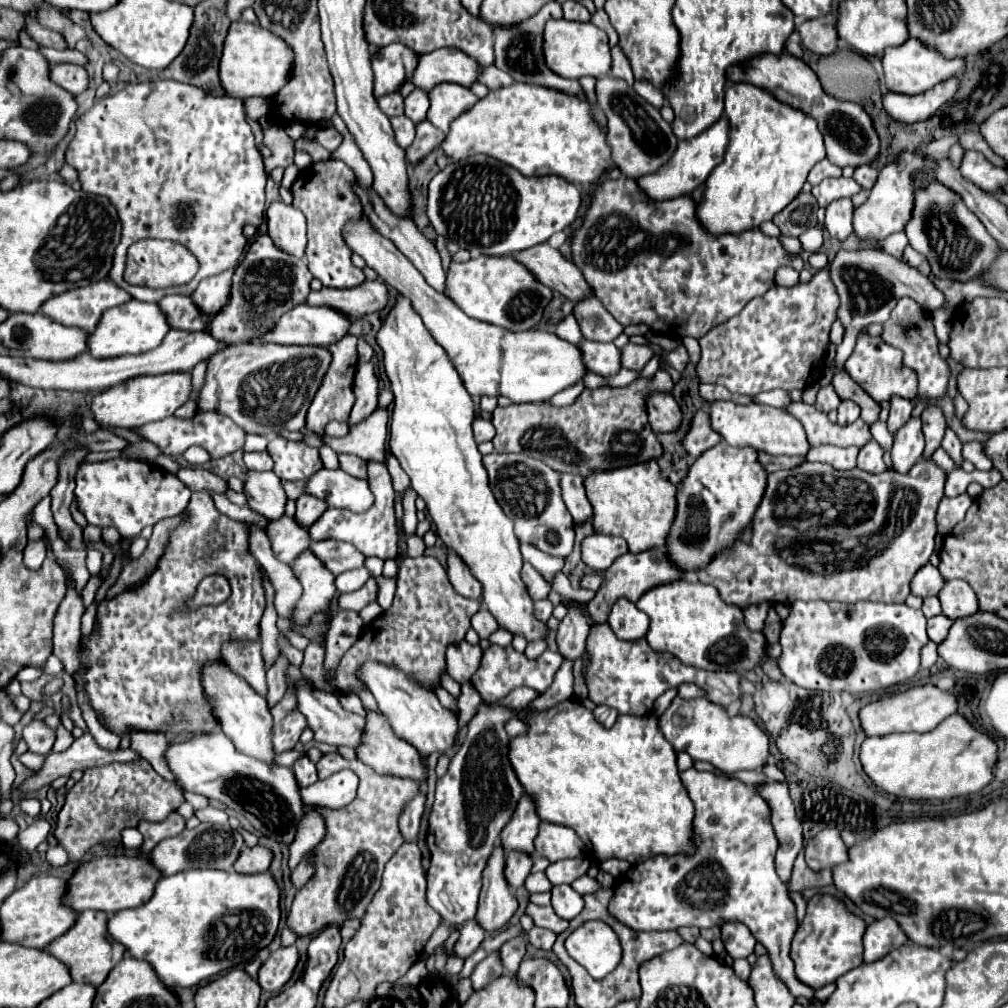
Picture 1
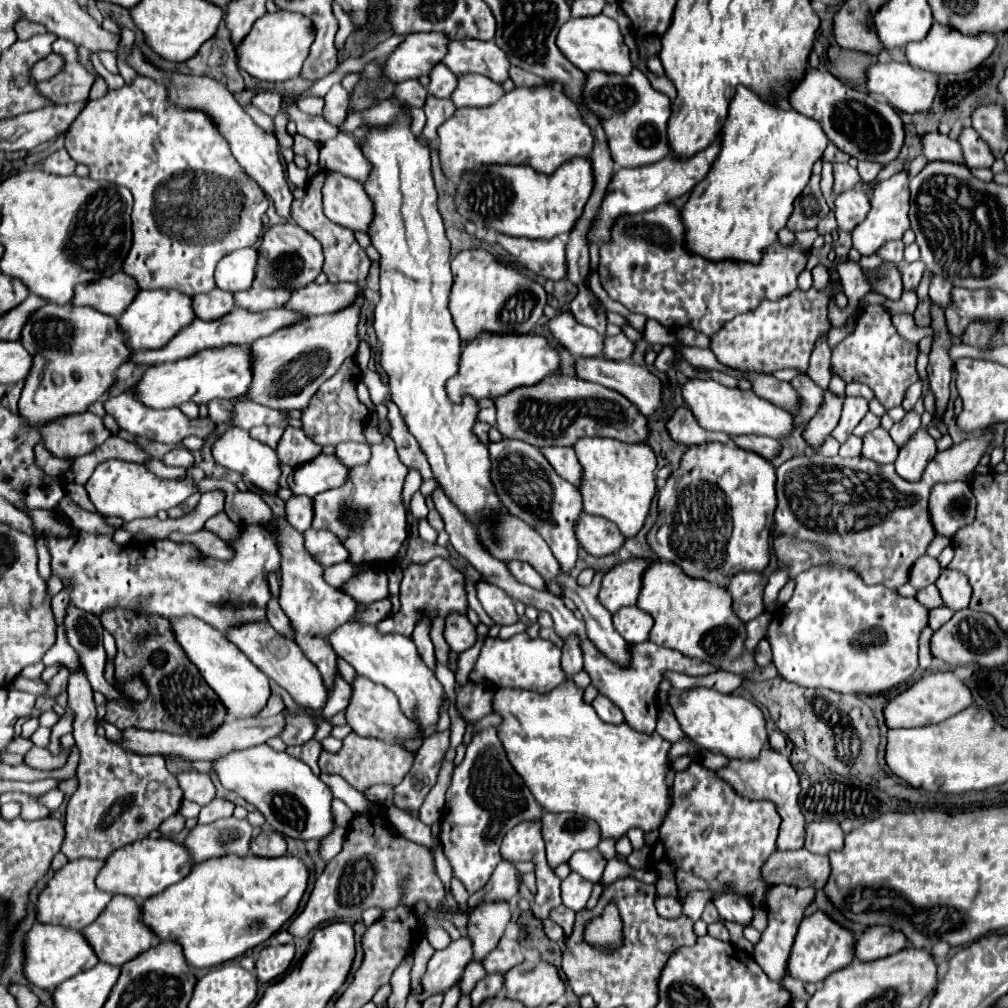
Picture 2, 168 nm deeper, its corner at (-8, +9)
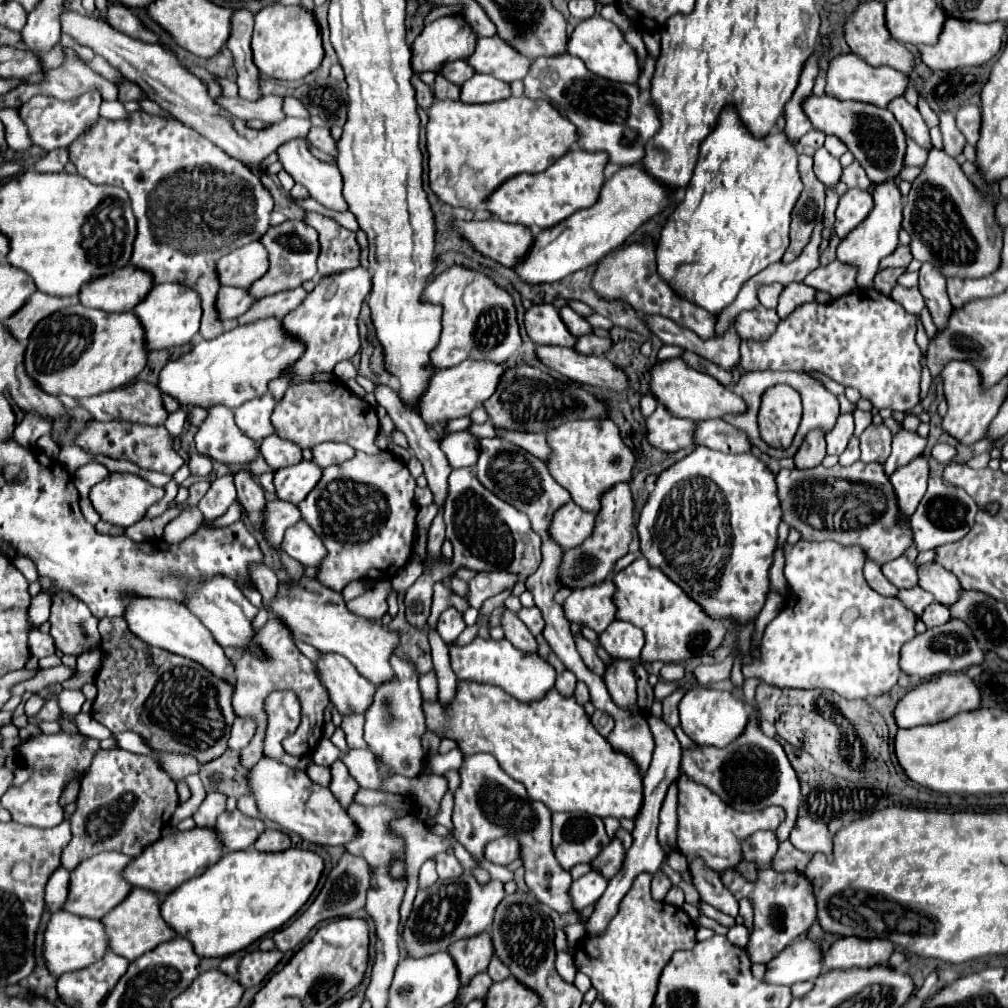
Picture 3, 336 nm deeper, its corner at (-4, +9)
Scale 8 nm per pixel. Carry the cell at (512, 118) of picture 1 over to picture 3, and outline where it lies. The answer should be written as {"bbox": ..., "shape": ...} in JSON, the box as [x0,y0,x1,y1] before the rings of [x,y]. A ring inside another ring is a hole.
{"bbox":[426,98,578,210],"shape":[[[506,98],[490,104],[436,100],[428,108],[426,150],[432,192],[452,208],[476,210],[498,184],[522,172],[544,172],[578,140],[574,124],[560,116],[546,100]]]}

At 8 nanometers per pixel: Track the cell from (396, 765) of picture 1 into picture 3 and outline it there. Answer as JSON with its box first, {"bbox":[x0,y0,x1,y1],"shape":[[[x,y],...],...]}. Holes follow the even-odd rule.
{"bbox":[314,654,376,716],"shape":[[[320,654],[314,666],[318,668],[318,680],[328,690],[330,702],[336,704],[342,716],[364,714],[368,710],[376,686],[360,676],[344,656]]]}

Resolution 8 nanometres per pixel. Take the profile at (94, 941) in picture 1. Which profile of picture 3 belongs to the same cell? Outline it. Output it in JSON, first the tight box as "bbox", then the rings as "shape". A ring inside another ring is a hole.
{"bbox":[104,888,176,960],"shape":[[[134,888],[130,892],[130,896],[126,898],[126,902],[118,904],[110,914],[104,916],[104,926],[106,926],[106,932],[110,936],[110,948],[128,958],[128,960],[136,960],[138,956],[150,952],[152,948],[156,948],[158,944],[162,942],[168,942],[172,940],[176,934],[174,930],[164,922],[162,914],[160,914],[160,906],[162,906],[162,900],[156,892],[152,890],[146,890],[146,888]]]}

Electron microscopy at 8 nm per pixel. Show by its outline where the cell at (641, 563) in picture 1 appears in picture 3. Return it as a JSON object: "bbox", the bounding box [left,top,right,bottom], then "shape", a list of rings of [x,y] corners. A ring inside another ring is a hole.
{"bbox":[564,578,616,634],"shape":[[[610,578],[602,584],[584,590],[574,590],[564,602],[566,618],[574,624],[592,628],[598,634],[604,632],[604,628],[610,626],[616,616],[612,594],[614,594],[614,584]]]}

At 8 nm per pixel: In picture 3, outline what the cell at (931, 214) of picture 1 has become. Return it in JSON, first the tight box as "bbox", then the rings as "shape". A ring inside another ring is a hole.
{"bbox":[902,146,1002,278],"shape":[[[934,146],[906,198],[902,228],[912,236],[914,260],[934,264],[946,278],[982,278],[1000,264],[1002,230],[994,222],[992,196],[978,192],[960,170],[960,164]]]}

